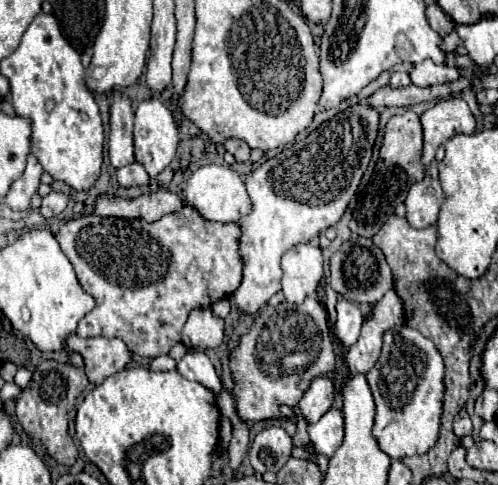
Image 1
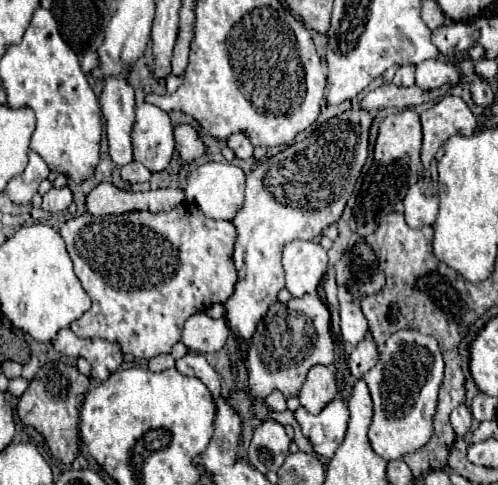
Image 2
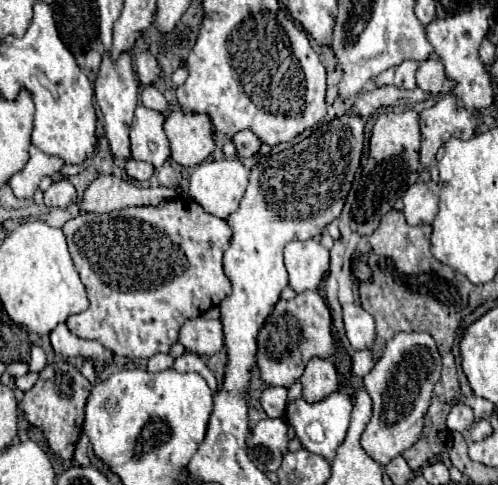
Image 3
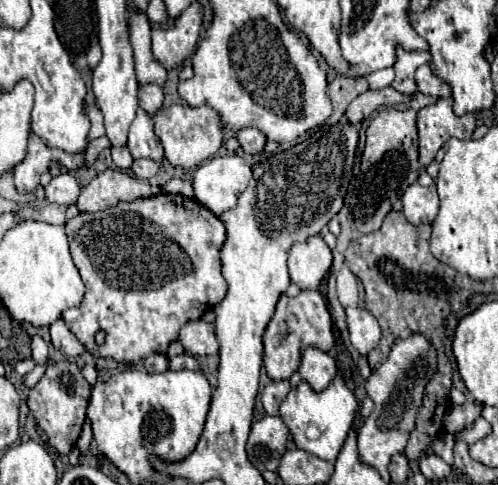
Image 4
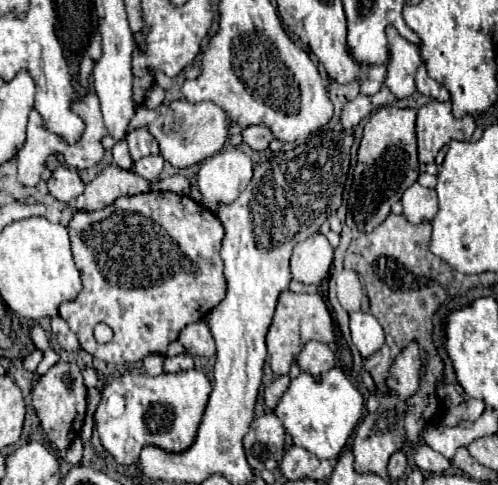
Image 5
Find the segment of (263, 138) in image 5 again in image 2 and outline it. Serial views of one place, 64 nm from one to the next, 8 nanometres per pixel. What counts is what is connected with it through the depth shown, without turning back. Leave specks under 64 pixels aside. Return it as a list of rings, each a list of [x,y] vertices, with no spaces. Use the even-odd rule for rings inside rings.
[[[234,134],[234,136],[228,138],[226,144],[228,144],[228,148],[236,154],[236,158],[240,158],[240,160],[248,160],[248,158],[252,158],[254,148],[252,148],[248,136],[244,136],[244,134]]]

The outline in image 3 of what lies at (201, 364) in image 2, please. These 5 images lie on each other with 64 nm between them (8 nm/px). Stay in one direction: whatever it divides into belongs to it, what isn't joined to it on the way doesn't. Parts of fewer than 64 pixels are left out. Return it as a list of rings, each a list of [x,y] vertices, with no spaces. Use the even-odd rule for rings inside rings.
[[[186,352],[184,356],[176,358],[176,362],[174,362],[174,370],[178,370],[178,372],[198,372],[198,374],[200,374],[200,376],[214,388],[214,392],[216,392],[216,388],[218,388],[216,376],[212,374],[212,370],[204,364],[204,360],[202,360],[198,354]]]

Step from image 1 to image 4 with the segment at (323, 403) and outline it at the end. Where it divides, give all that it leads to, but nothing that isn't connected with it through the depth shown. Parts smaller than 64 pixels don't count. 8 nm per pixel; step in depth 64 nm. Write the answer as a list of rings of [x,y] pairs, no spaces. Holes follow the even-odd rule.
[[[308,348],[302,356],[300,364],[300,376],[314,392],[322,392],[338,374],[334,360],[316,348]]]

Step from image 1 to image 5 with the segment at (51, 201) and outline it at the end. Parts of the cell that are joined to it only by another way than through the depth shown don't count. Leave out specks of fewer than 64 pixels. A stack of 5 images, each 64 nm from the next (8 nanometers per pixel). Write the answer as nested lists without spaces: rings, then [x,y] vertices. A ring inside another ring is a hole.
[[[58,166],[58,170],[48,180],[48,194],[66,204],[74,202],[82,190],[84,190],[84,184],[82,184],[78,172],[72,168],[66,168],[66,166]]]

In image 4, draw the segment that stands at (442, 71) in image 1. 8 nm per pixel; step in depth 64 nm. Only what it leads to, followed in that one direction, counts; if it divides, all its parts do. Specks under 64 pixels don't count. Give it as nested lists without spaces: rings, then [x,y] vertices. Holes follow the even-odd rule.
[[[424,64],[416,70],[416,84],[422,94],[430,94],[430,96],[438,96],[438,98],[450,96],[450,86],[432,72],[430,64]]]

